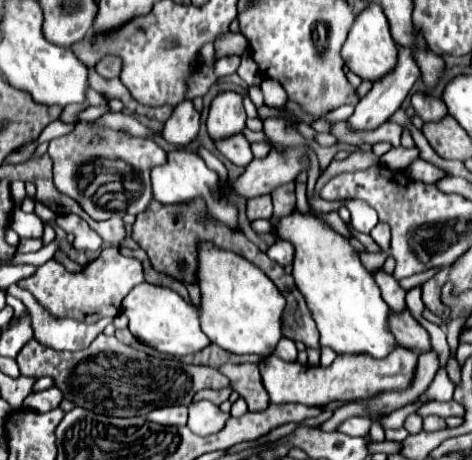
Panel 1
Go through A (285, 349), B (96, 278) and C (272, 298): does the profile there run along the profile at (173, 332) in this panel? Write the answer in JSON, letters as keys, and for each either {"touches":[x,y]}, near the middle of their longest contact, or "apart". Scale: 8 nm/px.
{"A":"apart","B":{"touches":[128,293]},"C":{"touches":[201,327]}}

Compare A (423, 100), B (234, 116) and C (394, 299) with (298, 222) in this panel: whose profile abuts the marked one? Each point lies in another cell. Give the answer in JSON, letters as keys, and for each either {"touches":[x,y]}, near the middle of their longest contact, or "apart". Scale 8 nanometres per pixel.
{"A":"apart","B":"apart","C":{"touches":[380,291]}}

